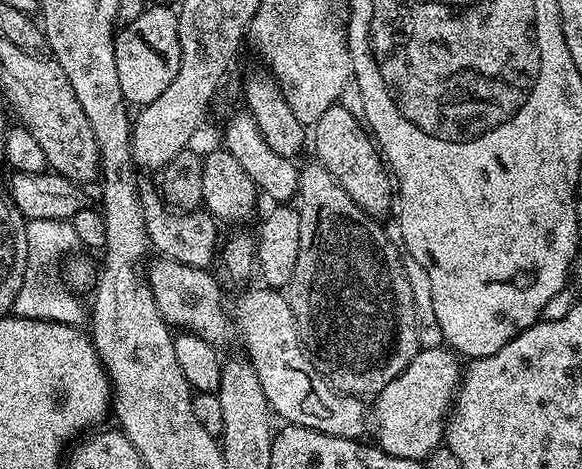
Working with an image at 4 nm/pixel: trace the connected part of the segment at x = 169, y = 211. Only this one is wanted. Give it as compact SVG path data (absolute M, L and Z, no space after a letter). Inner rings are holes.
M157 191L141 193L140 199L142 201L142 213L144 214L144 222L146 223L146 239L149 247L158 251L159 257L175 260L184 266L192 266L193 268L209 269L210 263L215 263L216 257L220 252L220 236L218 240L218 228L220 228L219 221L215 220L209 212L205 210L195 210L192 212L184 212L175 210L169 207L165 200Z

